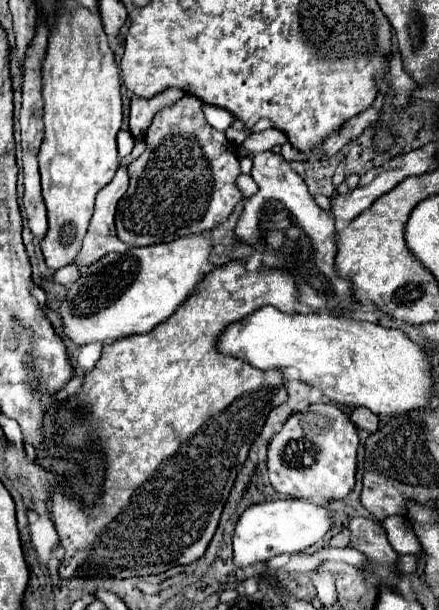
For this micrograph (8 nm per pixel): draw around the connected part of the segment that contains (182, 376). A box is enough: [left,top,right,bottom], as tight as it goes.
[50,261,298,579]

